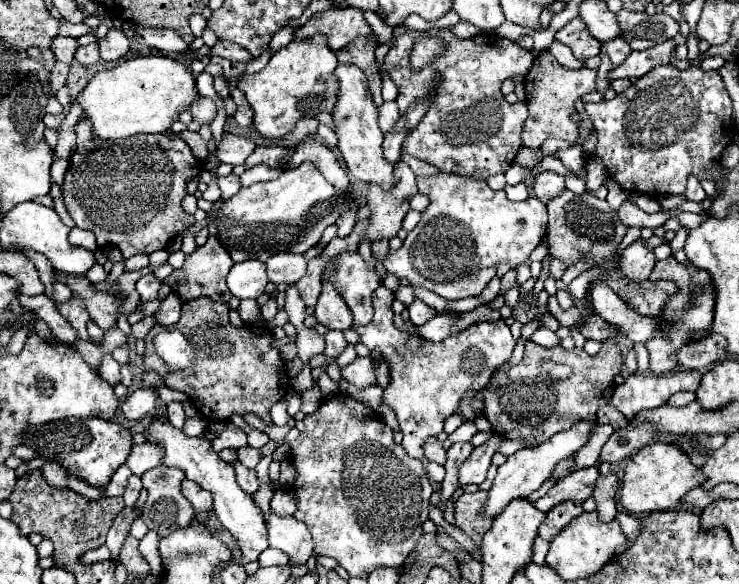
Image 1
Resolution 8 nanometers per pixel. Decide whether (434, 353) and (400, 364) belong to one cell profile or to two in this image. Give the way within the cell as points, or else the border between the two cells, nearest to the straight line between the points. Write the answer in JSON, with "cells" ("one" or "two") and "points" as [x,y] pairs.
{"cells":"one","points":[[415,353]]}

